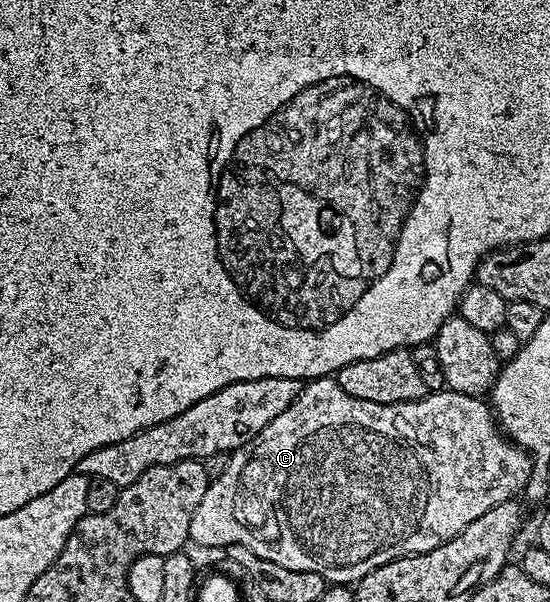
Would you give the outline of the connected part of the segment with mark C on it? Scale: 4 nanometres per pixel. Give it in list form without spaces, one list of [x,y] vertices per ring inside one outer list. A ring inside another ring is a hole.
[[[334,377],[317,378],[304,385],[297,400],[293,400],[293,404],[289,404],[289,408],[285,408],[285,412],[281,412],[273,424],[266,426],[258,436],[249,440],[249,444],[231,454],[229,468],[225,468],[221,476],[208,481],[205,496],[201,496],[201,504],[197,504],[197,512],[193,512],[193,520],[189,524],[190,541],[224,548],[244,546],[257,552],[261,560],[281,564],[281,568],[317,572],[317,576],[329,584],[354,584],[373,572],[373,568],[381,568],[381,564],[409,558],[413,554],[424,554],[453,540],[453,536],[473,524],[477,516],[485,516],[489,508],[497,508],[497,504],[522,495],[530,478],[530,470],[531,455],[503,433],[492,407],[482,397],[444,388],[412,402],[373,404],[373,400],[357,400],[357,396],[349,396],[349,392],[345,392]]]

